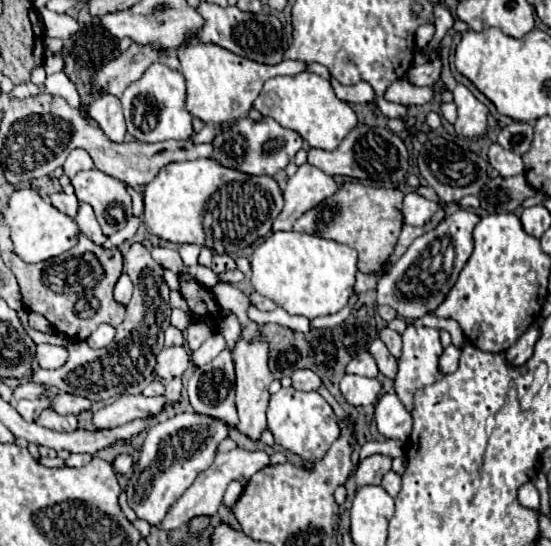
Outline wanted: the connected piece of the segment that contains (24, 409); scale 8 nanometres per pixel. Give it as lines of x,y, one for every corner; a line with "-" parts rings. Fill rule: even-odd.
38,398
38,400
18,400
16,402
16,410
18,414
26,420
26,422
36,422
36,418
40,416
40,412
44,408
48,408
48,398

